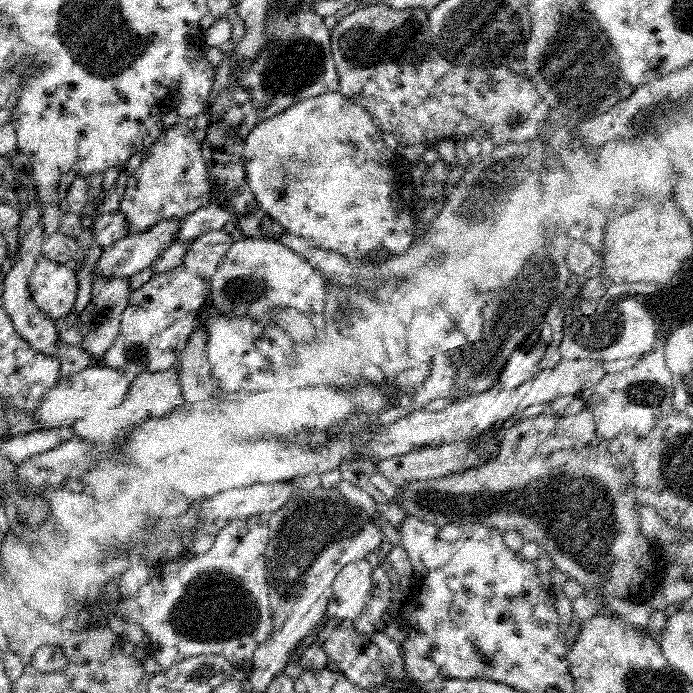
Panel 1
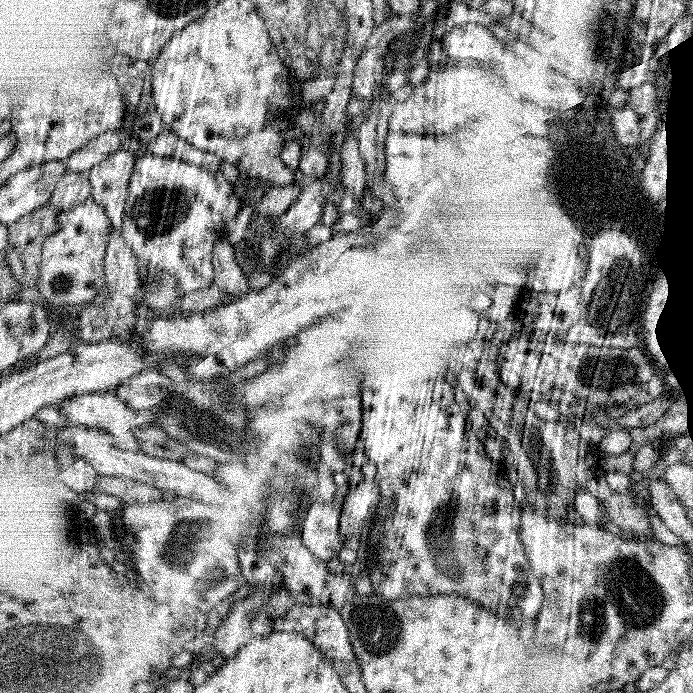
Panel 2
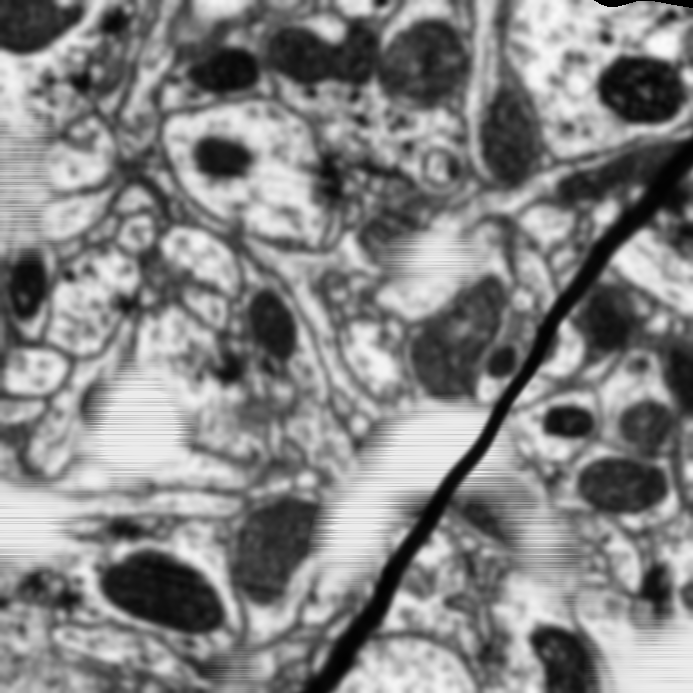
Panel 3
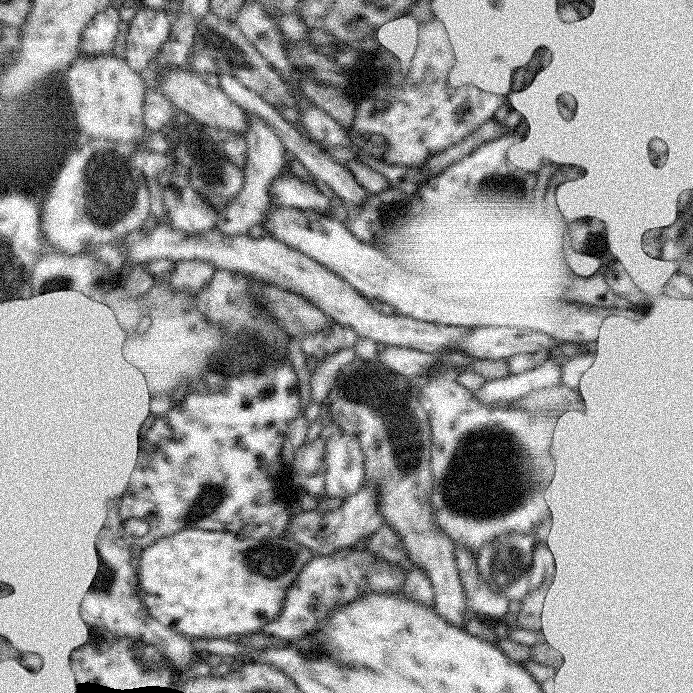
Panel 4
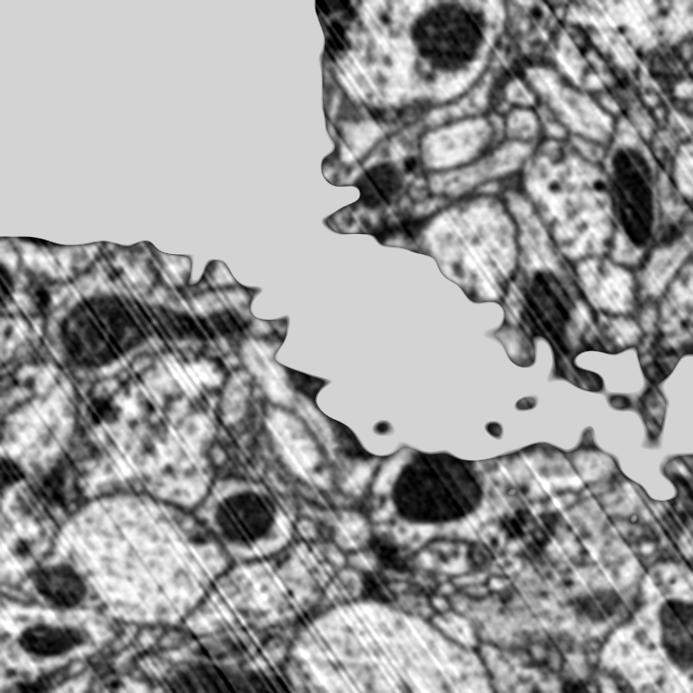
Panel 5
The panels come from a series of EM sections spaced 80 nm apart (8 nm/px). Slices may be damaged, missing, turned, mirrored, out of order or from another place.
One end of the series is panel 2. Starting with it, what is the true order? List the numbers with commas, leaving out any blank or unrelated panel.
2, 4, 1, 3, 5

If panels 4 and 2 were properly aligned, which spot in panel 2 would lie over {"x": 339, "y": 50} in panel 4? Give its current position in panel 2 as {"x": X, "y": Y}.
{"x": 308, "y": 58}

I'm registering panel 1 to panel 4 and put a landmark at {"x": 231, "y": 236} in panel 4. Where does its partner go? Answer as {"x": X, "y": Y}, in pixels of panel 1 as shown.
{"x": 467, "y": 405}

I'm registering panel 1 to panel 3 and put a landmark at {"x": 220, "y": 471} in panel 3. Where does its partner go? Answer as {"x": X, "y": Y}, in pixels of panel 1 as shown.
{"x": 253, "y": 467}

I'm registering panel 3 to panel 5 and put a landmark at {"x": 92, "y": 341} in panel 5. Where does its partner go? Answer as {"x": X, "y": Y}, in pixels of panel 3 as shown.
{"x": 494, "y": 511}

